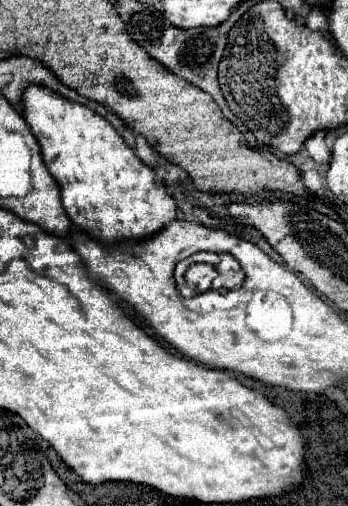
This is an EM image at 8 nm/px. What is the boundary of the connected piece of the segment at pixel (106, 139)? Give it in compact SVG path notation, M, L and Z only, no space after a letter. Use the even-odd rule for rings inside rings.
M29 83L23 89L21 107L27 125L31 127L35 139L41 145L43 163L59 185L63 209L77 229L111 247L119 245L121 241L145 239L175 219L177 207L173 197L167 193L163 179L155 173L155 169L147 167L139 157L135 157L133 149L123 141L123 137L105 117L85 105L59 97L57 91L47 89L39 83Z

